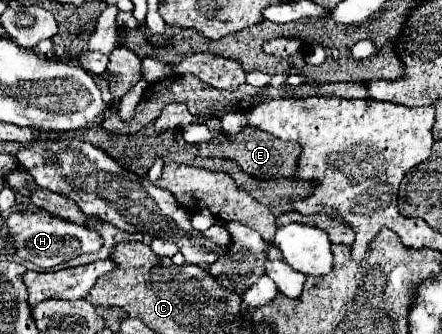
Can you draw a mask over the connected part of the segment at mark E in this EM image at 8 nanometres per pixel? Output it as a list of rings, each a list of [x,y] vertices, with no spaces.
[[[247,126],[245,130],[237,134],[225,134],[221,132],[217,138],[209,142],[197,144],[199,156],[217,156],[217,158],[229,158],[239,164],[243,172],[257,180],[269,180],[269,178],[291,178],[297,172],[297,158],[301,154],[301,146],[297,142],[283,142],[267,132],[261,132],[257,128]]]

